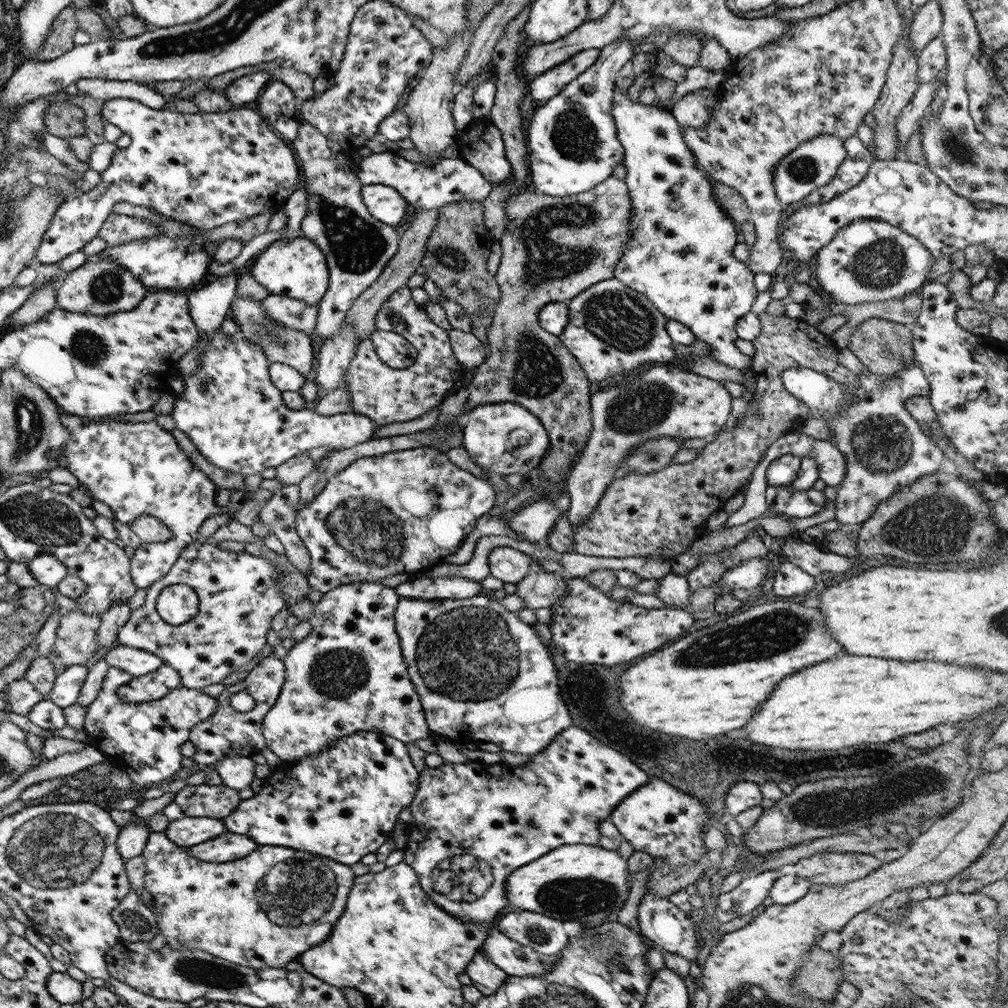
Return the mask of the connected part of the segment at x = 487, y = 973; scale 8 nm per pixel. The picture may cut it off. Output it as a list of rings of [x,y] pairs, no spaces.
[[[477,952],[465,965],[464,973],[483,995],[493,994],[507,978],[505,972],[488,960],[485,954]]]

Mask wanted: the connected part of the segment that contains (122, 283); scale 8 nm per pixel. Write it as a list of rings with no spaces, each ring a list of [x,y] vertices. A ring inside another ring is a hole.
[[[101,257],[86,259],[79,268],[69,271],[57,288],[55,298],[56,306],[60,309],[102,317],[109,313],[133,310],[147,293],[149,290],[135,280],[131,272],[115,261]]]

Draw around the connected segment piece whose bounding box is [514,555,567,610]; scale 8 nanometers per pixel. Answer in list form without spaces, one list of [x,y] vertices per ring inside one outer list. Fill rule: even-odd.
[[[530,558],[530,571],[525,579],[515,583],[515,595],[521,598],[525,608],[548,608],[567,594],[567,579],[542,569],[538,559]]]

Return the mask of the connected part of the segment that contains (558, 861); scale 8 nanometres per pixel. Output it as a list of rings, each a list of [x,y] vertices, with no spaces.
[[[565,844],[547,851],[543,857],[529,862],[519,869],[512,870],[505,877],[504,887],[506,901],[511,906],[517,906],[521,911],[536,912],[548,916],[553,920],[571,920],[571,922],[582,922],[587,926],[599,926],[605,920],[615,916],[625,898],[627,898],[627,869],[625,857],[621,857],[617,850],[605,850],[597,845],[589,844]]]

